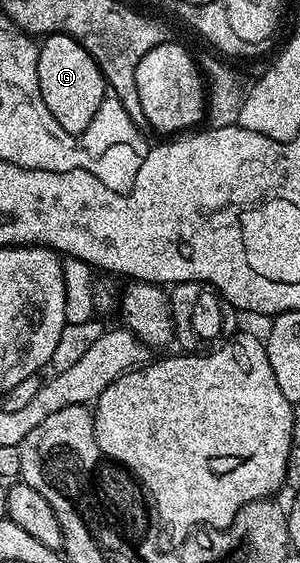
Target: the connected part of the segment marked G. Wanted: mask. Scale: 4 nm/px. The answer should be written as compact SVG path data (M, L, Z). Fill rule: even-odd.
M49 33L39 42L39 47L38 87L42 91L42 103L46 103L50 115L58 119L58 127L73 135L85 133L106 96L104 76L98 63L82 43L65 33Z

